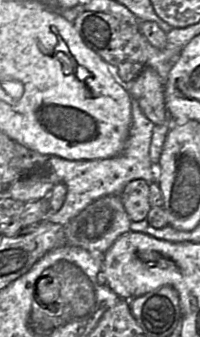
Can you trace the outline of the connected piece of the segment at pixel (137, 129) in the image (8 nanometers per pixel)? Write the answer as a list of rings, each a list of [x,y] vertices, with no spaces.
[[[131,99],[132,124],[124,150],[117,156],[93,160],[69,160],[56,155],[49,156],[46,169],[53,173],[57,181],[67,186],[67,195],[62,207],[45,219],[65,225],[90,203],[107,195],[121,195],[124,187],[132,180],[144,179],[149,184],[158,182],[159,169],[150,158],[150,144],[154,130],[152,123],[143,113],[138,101]]]

